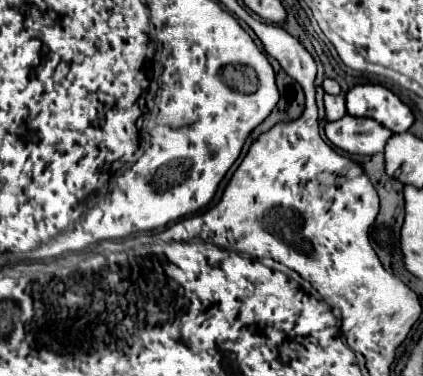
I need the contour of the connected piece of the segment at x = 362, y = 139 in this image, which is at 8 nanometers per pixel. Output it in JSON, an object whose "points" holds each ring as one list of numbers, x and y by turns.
{"points":[[345,114,341,120,327,122,325,134,331,144,349,154,379,154,393,132,371,118]]}

